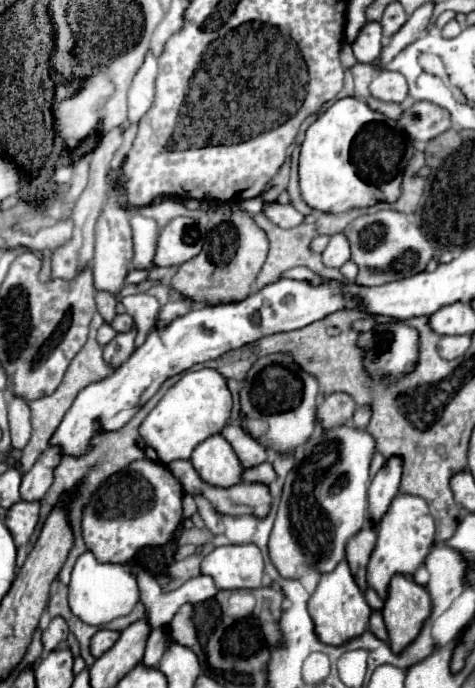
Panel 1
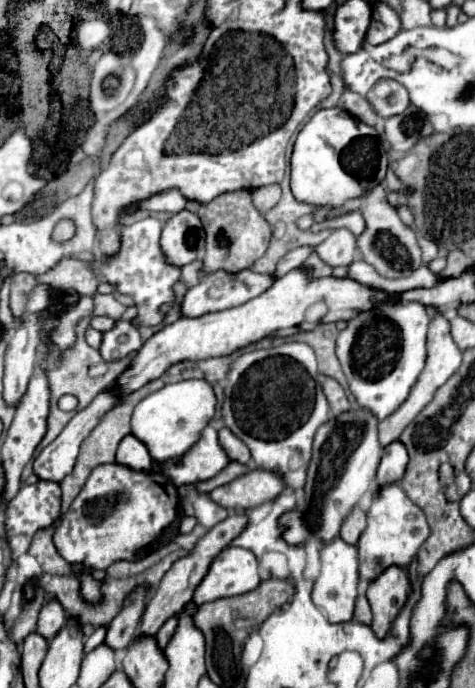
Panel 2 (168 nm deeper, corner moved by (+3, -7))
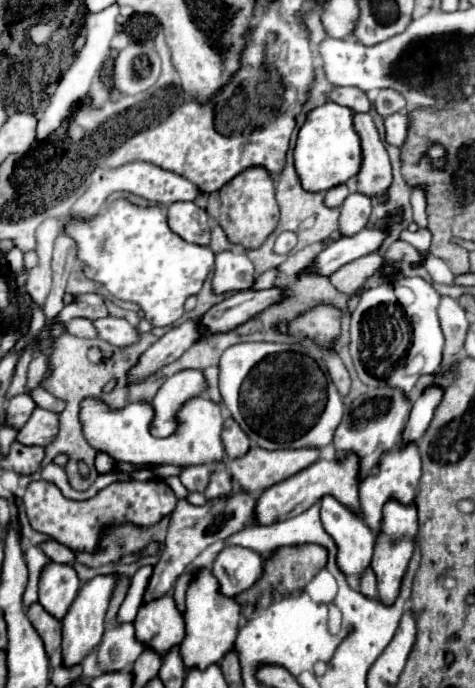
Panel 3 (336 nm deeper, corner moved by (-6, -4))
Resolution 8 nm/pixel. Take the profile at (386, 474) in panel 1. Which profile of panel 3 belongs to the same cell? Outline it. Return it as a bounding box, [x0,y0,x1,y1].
[402,384,444,442]

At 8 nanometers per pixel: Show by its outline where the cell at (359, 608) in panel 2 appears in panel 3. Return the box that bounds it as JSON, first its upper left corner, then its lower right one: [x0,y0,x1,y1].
[360,568,378,598]

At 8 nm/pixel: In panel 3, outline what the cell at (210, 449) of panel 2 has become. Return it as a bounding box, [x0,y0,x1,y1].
[80,396,224,466]

